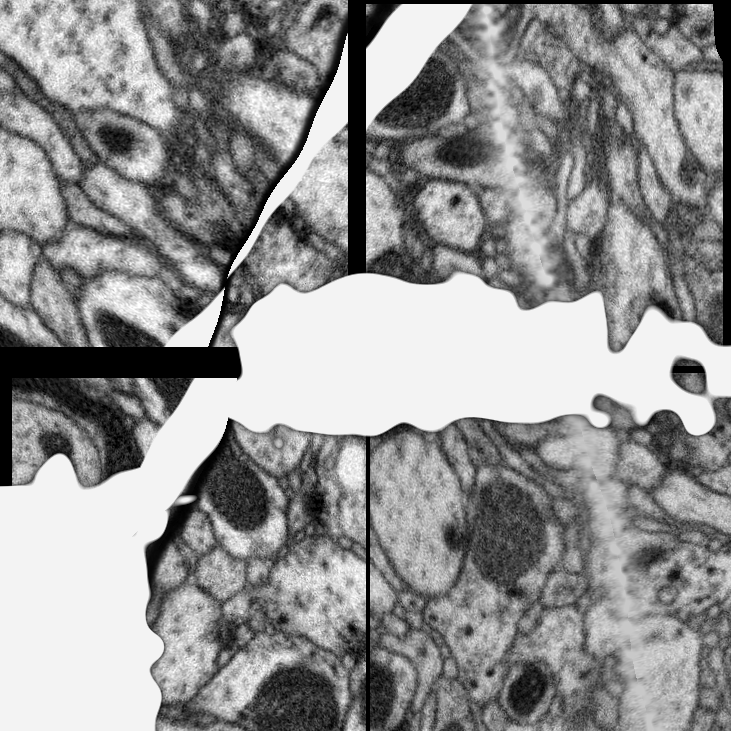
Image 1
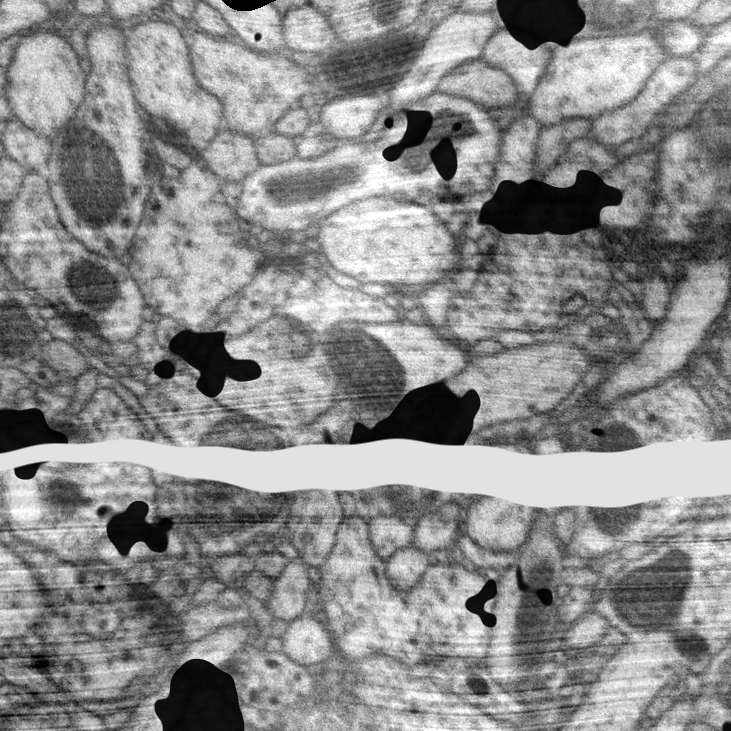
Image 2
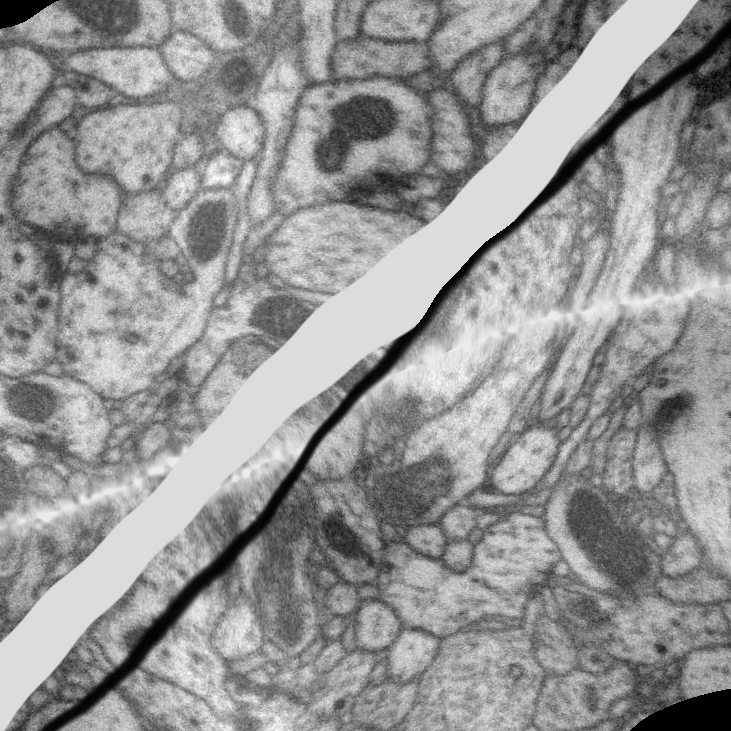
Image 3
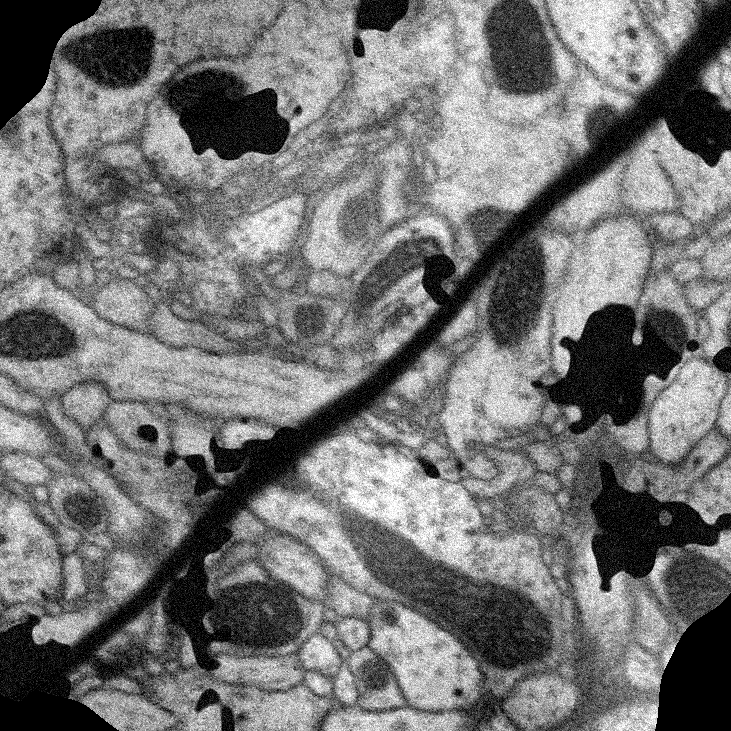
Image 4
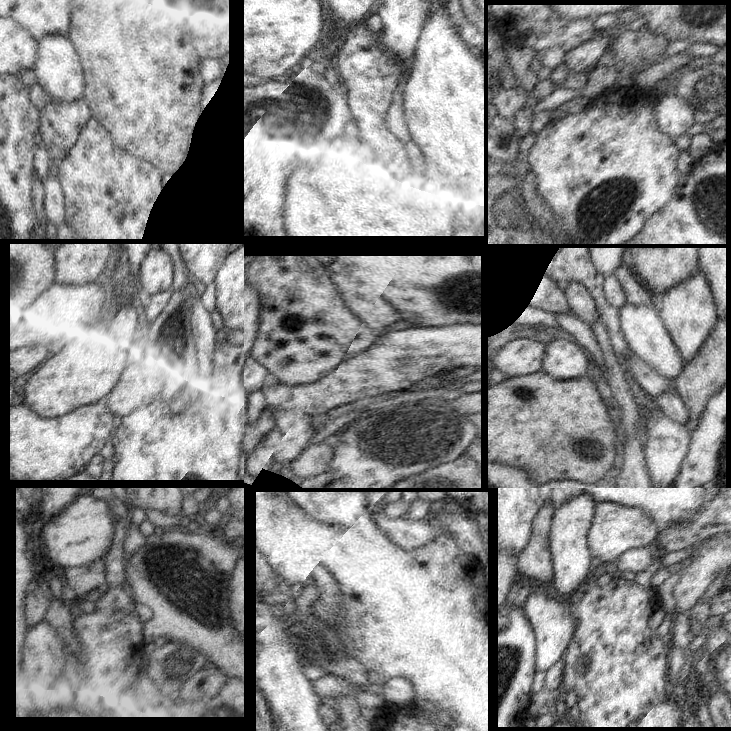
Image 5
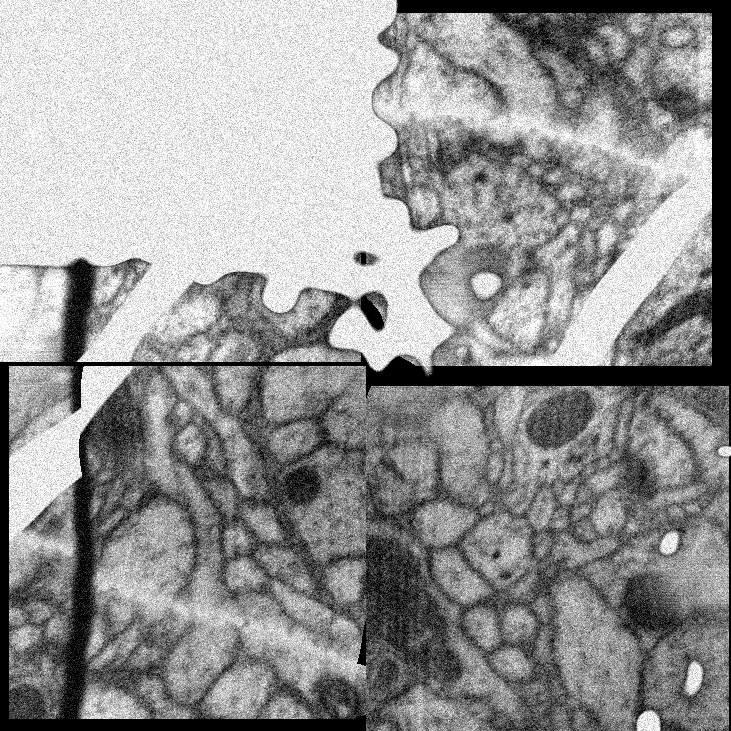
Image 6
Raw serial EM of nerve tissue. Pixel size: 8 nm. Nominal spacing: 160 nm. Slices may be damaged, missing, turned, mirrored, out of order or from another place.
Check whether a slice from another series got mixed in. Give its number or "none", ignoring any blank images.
4

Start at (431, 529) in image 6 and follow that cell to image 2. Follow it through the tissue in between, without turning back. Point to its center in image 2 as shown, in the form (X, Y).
(307, 643)

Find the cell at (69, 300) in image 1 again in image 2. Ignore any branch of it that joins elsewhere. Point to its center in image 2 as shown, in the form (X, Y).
(486, 85)

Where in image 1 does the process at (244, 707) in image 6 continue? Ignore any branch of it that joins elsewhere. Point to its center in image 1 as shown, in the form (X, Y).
(10, 258)

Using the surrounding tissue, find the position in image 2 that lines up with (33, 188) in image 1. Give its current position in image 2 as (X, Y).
(566, 105)

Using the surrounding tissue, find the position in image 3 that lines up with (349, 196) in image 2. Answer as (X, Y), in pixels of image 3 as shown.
(263, 215)

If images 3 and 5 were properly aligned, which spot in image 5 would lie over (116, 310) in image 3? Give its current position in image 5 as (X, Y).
(158, 472)

